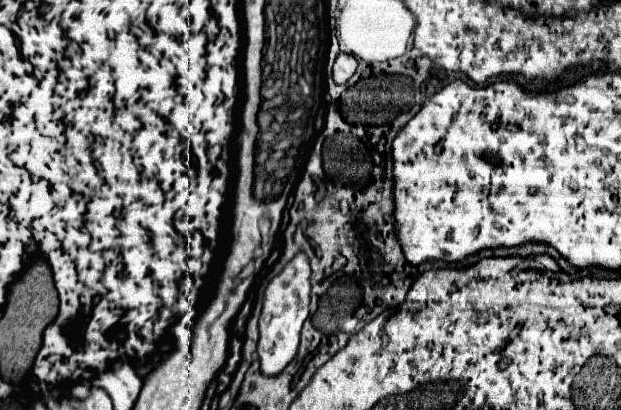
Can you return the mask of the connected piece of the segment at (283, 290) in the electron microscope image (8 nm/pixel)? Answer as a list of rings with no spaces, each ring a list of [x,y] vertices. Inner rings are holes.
[[[297,253],[285,269],[271,279],[271,283],[265,289],[265,301],[263,301],[263,311],[259,317],[259,363],[261,363],[261,373],[267,377],[279,375],[297,355],[299,351],[299,335],[305,319],[309,317],[309,261],[305,253]]]

